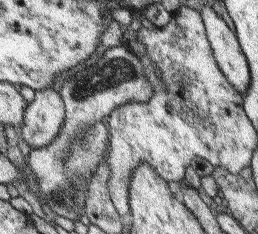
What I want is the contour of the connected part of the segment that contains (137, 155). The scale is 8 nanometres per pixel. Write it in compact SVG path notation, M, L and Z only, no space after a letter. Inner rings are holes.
M130 101L118 105L110 111L108 118L105 118L105 124L109 128L108 150L104 158L110 169L107 189L109 198L120 216L128 212L129 200L124 200L124 194L128 190L128 178L132 175L134 168L141 163L149 164L164 180L170 180L171 183L183 179L184 164L190 162L188 152L184 146L180 152L178 152L178 146L174 150L164 150L164 138L160 138L162 128L158 128L158 122L154 120L146 101Z

